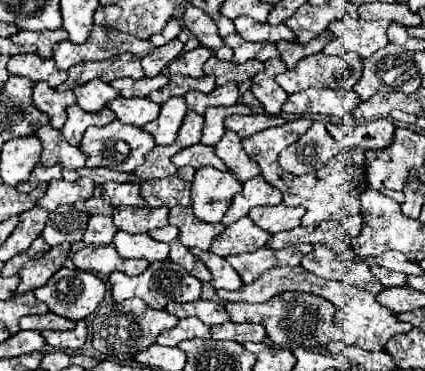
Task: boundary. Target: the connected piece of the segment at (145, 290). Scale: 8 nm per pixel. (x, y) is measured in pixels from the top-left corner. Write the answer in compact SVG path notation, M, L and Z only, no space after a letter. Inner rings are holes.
M169 259L167 261L157 261L157 263L151 263L145 273L137 275L137 277L129 277L125 273L111 273L109 275L109 281L111 281L111 291L113 291L113 299L115 301L125 301L125 299L133 299L133 297L139 297L143 299L149 307L153 309L165 309L165 305L169 301L179 301L179 303L189 303L189 301L197 301L201 297L201 281L195 279L193 275L189 275L181 265L177 263L171 263Z

